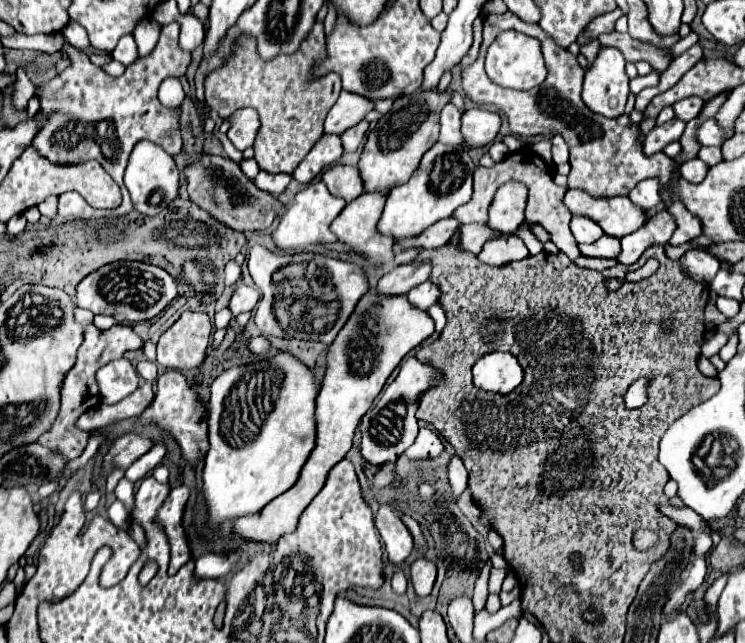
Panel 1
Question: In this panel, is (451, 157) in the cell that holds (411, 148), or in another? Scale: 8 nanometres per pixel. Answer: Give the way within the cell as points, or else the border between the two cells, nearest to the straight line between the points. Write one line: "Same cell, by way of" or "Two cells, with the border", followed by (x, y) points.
Two cells, with the border (411, 177), (421, 161), (422, 155), (427, 150), (430, 150), (430, 147), (433, 147), (438, 141)

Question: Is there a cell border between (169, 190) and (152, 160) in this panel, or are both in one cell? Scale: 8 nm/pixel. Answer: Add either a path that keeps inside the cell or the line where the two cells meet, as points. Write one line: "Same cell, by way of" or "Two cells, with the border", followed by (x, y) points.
Same cell, by way of (162, 175)

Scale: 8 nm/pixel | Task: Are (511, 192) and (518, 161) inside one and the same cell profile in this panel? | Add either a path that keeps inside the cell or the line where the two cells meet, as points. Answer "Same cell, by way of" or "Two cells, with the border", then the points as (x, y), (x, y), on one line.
Two cells, with the border (486, 223), (489, 206), (497, 190), (503, 184), (512, 181), (525, 185), (528, 190), (524, 211), (526, 221)

